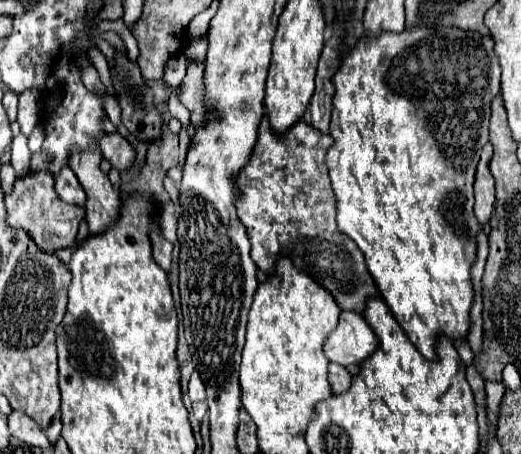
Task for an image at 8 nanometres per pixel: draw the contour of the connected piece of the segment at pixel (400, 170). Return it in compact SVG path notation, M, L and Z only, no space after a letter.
M414 27L414 31L402 31L402 33L382 33L380 37L368 39L362 37L358 45L344 57L338 73L334 75L334 87L336 95L332 99L332 121L330 121L330 135L334 137L334 145L326 153L326 167L332 181L334 195L338 199L338 229L346 233L364 253L366 265L370 275L374 277L374 283L384 299L384 303L394 313L396 321L408 335L408 339L418 347L418 351L428 359L436 361L436 339L448 337L452 341L466 341L472 319L470 309L474 303L474 285L470 269L476 261L478 251L478 233L480 223L474 215L474 177L476 177L476 165L480 161L482 147L488 143L488 121L490 121L490 101L500 91L500 67L498 59L494 55L494 41L490 35L468 35L454 27Z

